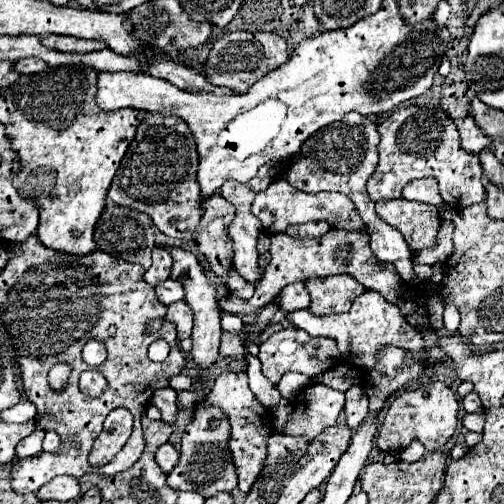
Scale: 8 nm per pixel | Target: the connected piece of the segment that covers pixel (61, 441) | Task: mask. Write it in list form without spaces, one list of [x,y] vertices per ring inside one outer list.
[[[46,431],[46,437],[44,437],[44,443],[42,443],[42,447],[44,447],[44,451],[56,451],[56,449],[60,449],[62,445],[68,445],[68,443],[72,443],[72,437],[68,437],[68,439],[64,439],[64,437],[60,437],[56,431]]]

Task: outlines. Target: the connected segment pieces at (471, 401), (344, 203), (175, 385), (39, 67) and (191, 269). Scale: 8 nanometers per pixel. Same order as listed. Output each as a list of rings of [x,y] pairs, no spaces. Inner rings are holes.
[[[470,391],[464,399],[462,399],[462,407],[468,411],[468,413],[480,413],[482,411],[482,403],[480,403],[480,397],[476,391]]]
[[[286,179],[274,181],[264,193],[258,193],[252,203],[252,213],[262,221],[268,233],[284,233],[288,225],[308,223],[308,221],[328,221],[328,225],[336,229],[354,229],[364,231],[362,219],[356,213],[354,203],[344,193],[302,193],[294,189]]]
[[[182,373],[170,379],[170,387],[176,391],[186,391],[192,387],[192,383],[194,383],[194,379],[190,375],[182,375]]]
[[[28,57],[24,61],[16,61],[14,63],[14,69],[16,73],[22,73],[22,75],[32,75],[32,73],[42,73],[48,65],[36,57]]]
[[[164,245],[164,249],[168,249],[168,253],[172,253],[172,271],[170,271],[170,279],[182,283],[184,287],[184,301],[188,303],[188,307],[194,311],[194,329],[192,329],[192,359],[202,367],[210,367],[216,359],[218,359],[218,347],[220,347],[220,337],[222,337],[222,329],[220,329],[220,307],[218,307],[218,297],[216,297],[216,283],[208,277],[206,269],[200,265],[200,261],[196,259],[194,253],[186,251],[184,247],[174,247],[174,245]]]

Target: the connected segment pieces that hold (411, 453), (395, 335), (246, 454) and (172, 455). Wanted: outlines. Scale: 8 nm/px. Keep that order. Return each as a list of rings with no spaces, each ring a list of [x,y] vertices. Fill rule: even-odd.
[[[412,441],[406,449],[402,449],[400,451],[400,459],[404,459],[404,461],[418,461],[422,455],[424,455],[424,445],[420,443],[420,441]]]
[[[366,291],[360,297],[356,297],[352,309],[346,311],[346,313],[314,317],[308,309],[302,309],[302,311],[288,313],[288,319],[298,329],[304,329],[312,337],[332,337],[332,339],[336,339],[344,361],[354,365],[354,367],[358,367],[358,369],[372,369],[374,367],[376,351],[378,351],[380,345],[402,347],[402,349],[410,351],[420,361],[426,361],[426,357],[428,357],[428,353],[424,351],[422,335],[406,323],[404,315],[400,313],[400,307],[392,305],[390,301],[386,301],[376,291]]]
[[[242,371],[240,373],[222,373],[220,377],[216,377],[214,389],[210,389],[204,403],[220,407],[230,421],[228,447],[232,451],[234,467],[238,473],[238,489],[242,493],[248,493],[266,459],[266,437],[272,433],[270,411],[258,403],[258,399],[254,397],[254,393],[248,387],[248,377]]]
[[[164,443],[158,451],[156,451],[156,463],[162,467],[162,471],[164,473],[170,473],[174,467],[176,467],[176,463],[178,463],[178,451],[170,445],[170,443]]]

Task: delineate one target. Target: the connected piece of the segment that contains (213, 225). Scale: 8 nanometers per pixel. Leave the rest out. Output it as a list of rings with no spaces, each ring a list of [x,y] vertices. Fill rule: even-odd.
[[[220,195],[204,199],[202,221],[194,233],[198,249],[206,255],[212,265],[212,271],[226,281],[228,265],[232,265],[232,243],[226,233],[226,227],[234,219],[234,207]]]

